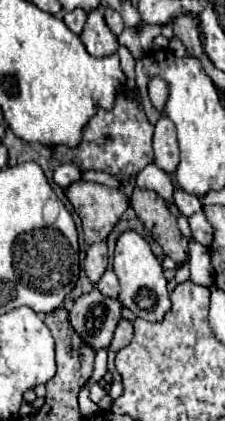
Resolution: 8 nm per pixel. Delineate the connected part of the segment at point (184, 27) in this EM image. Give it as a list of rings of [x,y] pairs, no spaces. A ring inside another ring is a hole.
[[[182,16],[182,18],[178,18],[178,20],[174,20],[174,22],[172,22],[172,28],[174,28],[176,38],[180,38],[180,40],[182,40],[182,44],[184,44],[184,48],[186,48],[186,52],[188,52],[188,54],[192,54],[192,56],[196,56],[196,58],[202,58],[204,50],[202,50],[200,38],[198,38],[198,30],[196,30],[194,22],[192,22],[190,18]]]

